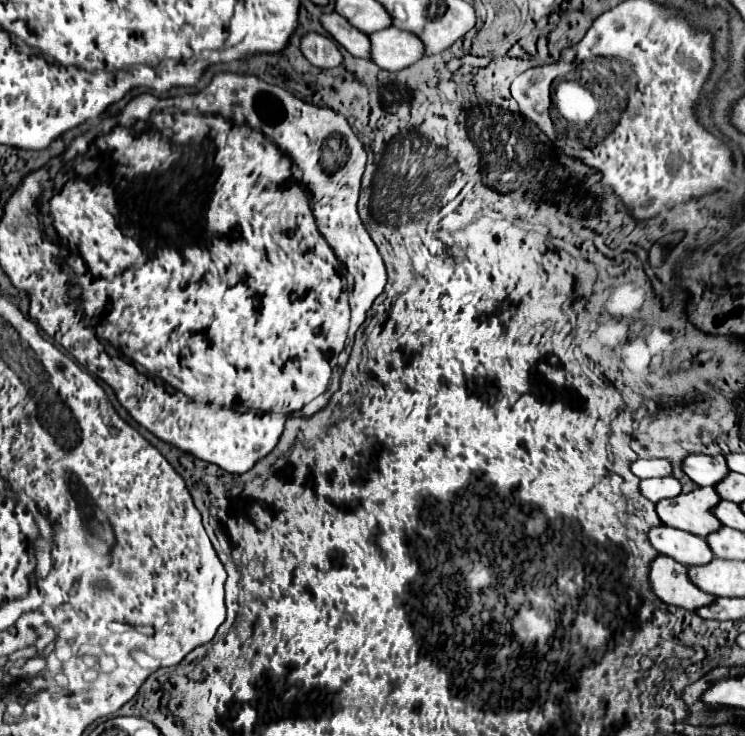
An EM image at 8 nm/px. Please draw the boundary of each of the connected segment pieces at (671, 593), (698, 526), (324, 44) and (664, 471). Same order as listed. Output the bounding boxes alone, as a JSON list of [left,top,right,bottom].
[[649,555,715,611],[655,487,721,537],[301,33,343,69],[631,459,671,479]]

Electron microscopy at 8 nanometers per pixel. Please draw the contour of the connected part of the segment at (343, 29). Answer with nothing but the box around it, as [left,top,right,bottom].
[319,13,369,59]

